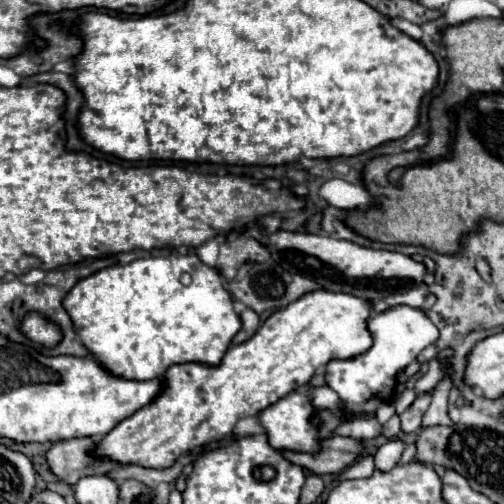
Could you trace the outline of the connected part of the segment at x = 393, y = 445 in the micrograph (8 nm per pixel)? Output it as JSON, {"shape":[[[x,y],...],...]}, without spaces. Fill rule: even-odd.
{"shape":[[[388,440],[386,444],[382,444],[374,456],[376,468],[380,472],[390,472],[398,464],[402,450],[404,450],[404,444],[400,440]]]}

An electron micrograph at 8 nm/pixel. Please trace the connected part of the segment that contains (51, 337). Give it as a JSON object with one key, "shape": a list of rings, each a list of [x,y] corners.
{"shape":[[[28,314],[22,322],[22,332],[32,338],[38,344],[44,346],[54,346],[62,340],[62,332],[58,330],[58,326],[50,324],[46,318],[42,318],[40,314]]]}

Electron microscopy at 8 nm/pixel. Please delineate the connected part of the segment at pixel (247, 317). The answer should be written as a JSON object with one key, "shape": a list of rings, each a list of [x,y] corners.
{"shape":[[[246,308],[246,310],[240,314],[240,320],[242,320],[240,340],[248,340],[248,338],[258,330],[258,326],[260,326],[260,318],[258,318],[256,312],[252,312],[252,310]]]}

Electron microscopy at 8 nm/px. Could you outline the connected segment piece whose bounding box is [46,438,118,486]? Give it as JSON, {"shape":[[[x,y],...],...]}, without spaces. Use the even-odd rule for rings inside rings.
{"shape":[[[90,438],[56,442],[46,452],[46,460],[58,480],[74,486],[84,476],[94,476],[94,474],[104,476],[118,466],[116,462],[110,462],[110,460],[92,458],[90,456],[92,448],[94,448],[94,442]]]}

